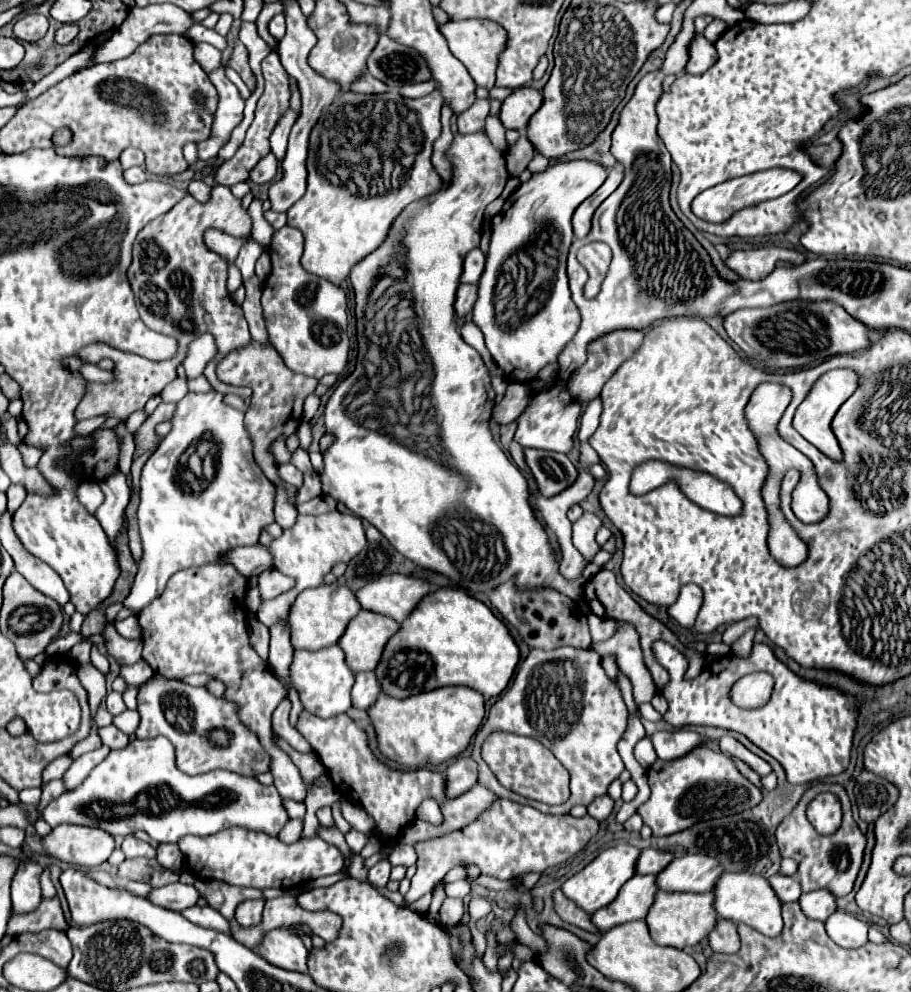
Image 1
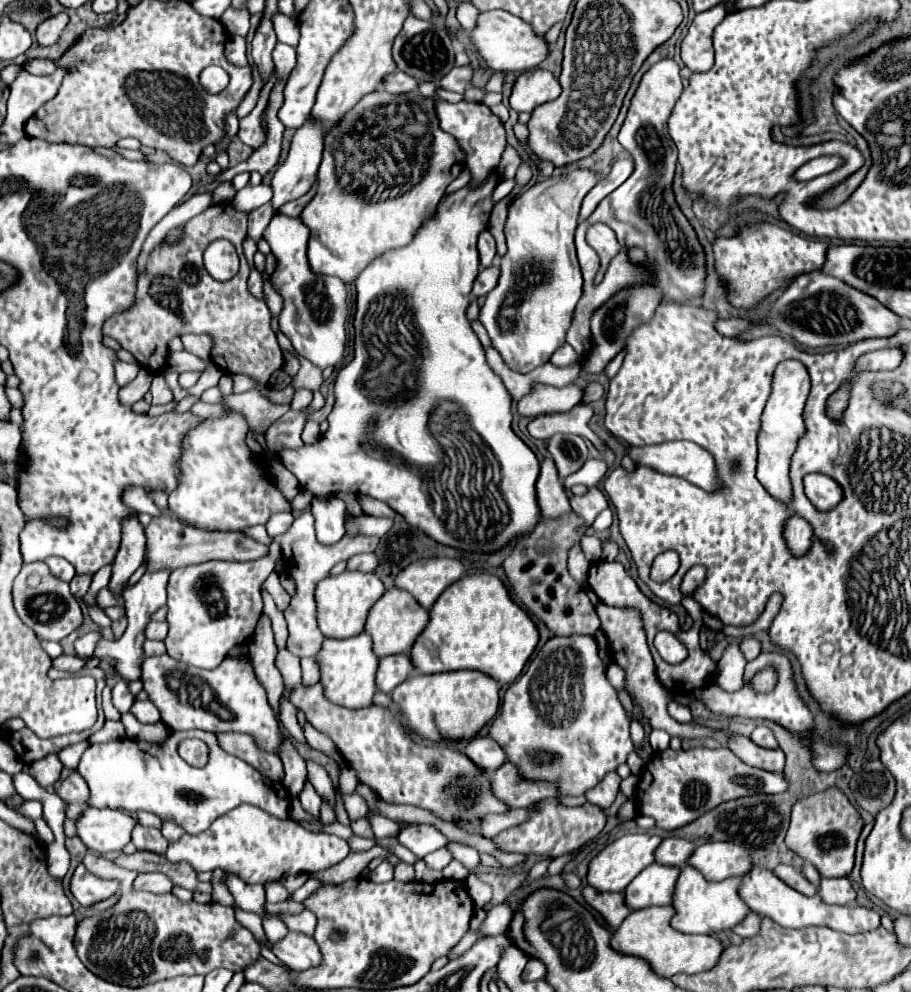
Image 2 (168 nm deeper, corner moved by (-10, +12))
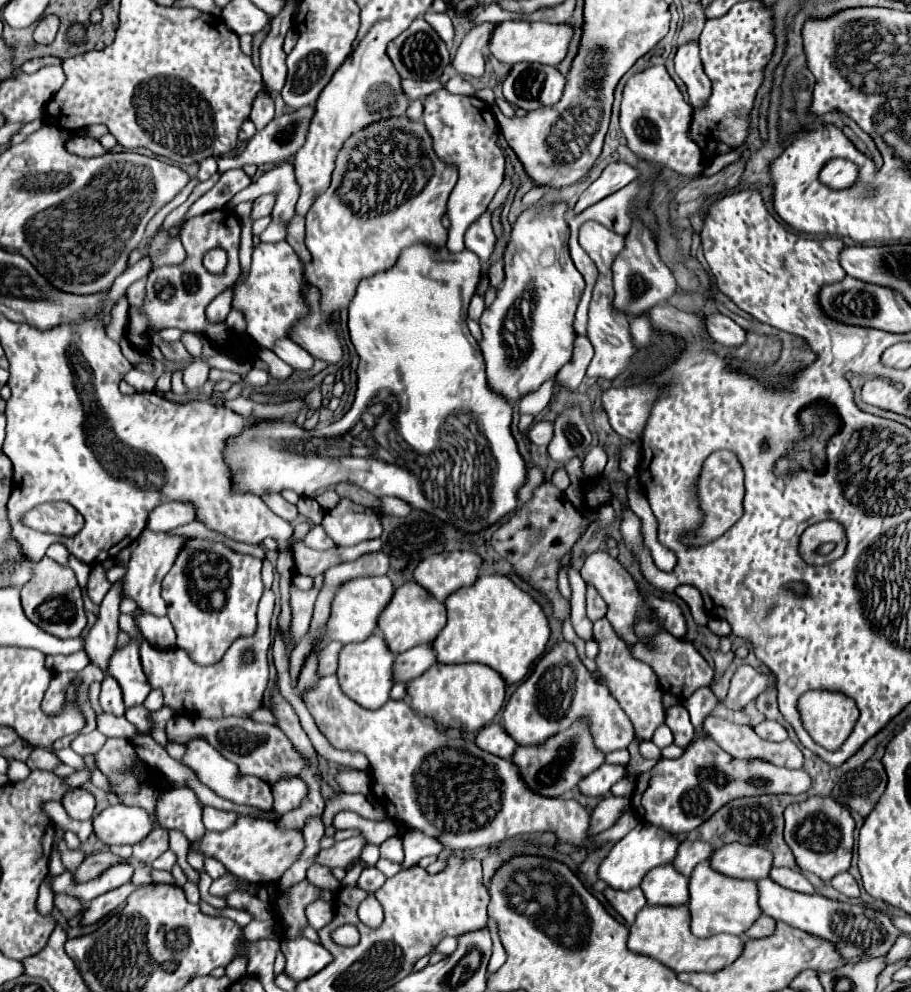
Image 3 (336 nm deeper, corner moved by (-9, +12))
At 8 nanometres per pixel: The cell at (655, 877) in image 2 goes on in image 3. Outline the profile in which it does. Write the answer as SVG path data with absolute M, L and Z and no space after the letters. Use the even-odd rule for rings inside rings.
M661 865L647 873L641 889L649 905L687 905L687 877L681 875L673 865Z

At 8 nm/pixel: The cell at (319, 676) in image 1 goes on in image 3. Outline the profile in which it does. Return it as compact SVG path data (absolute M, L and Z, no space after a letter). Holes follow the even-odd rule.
M375 631L369 639L361 643L345 645L339 655L339 671L337 671L343 693L353 697L353 701L365 709L377 709L385 705L389 701L389 691L395 685L393 663L395 663L395 653L391 653L379 631Z

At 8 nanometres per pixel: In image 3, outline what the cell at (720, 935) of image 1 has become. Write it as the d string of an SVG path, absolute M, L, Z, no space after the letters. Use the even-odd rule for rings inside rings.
M761 915L745 935L749 939L763 939L763 937L769 937L769 935L775 933L775 925L777 925L777 921L773 917Z

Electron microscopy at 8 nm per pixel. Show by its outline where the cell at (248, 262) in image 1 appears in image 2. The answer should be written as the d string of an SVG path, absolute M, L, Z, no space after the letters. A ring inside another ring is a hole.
M270 203L250 211L250 225L248 225L248 237L254 239L256 243L262 239L262 233L266 229L266 225L272 221L272 217L276 215L274 207Z

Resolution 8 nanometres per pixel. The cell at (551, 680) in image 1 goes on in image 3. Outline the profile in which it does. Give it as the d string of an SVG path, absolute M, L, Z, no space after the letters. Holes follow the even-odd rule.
M561 641L533 669L529 679L509 697L503 709L503 727L517 745L539 745L547 737L567 729L577 717L591 717L591 733L595 745L603 751L627 749L635 731L629 717L619 709L619 703L609 697L609 691L585 669L571 643Z

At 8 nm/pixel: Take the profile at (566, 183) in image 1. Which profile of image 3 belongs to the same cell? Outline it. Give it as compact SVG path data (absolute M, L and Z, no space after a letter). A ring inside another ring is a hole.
M557 203L557 205L535 205L519 215L503 255L505 281L497 293L497 299L485 309L485 313L479 319L479 325L483 331L483 339L479 341L479 347L487 363L487 385L497 395L503 395L507 401L511 401L513 405L523 395L539 389L545 381L553 379L573 353L573 341L577 337L573 329L573 321L575 321L577 305L583 295L585 281L569 257L569 249L567 249L569 227L565 221L565 211L567 211L567 205Z

